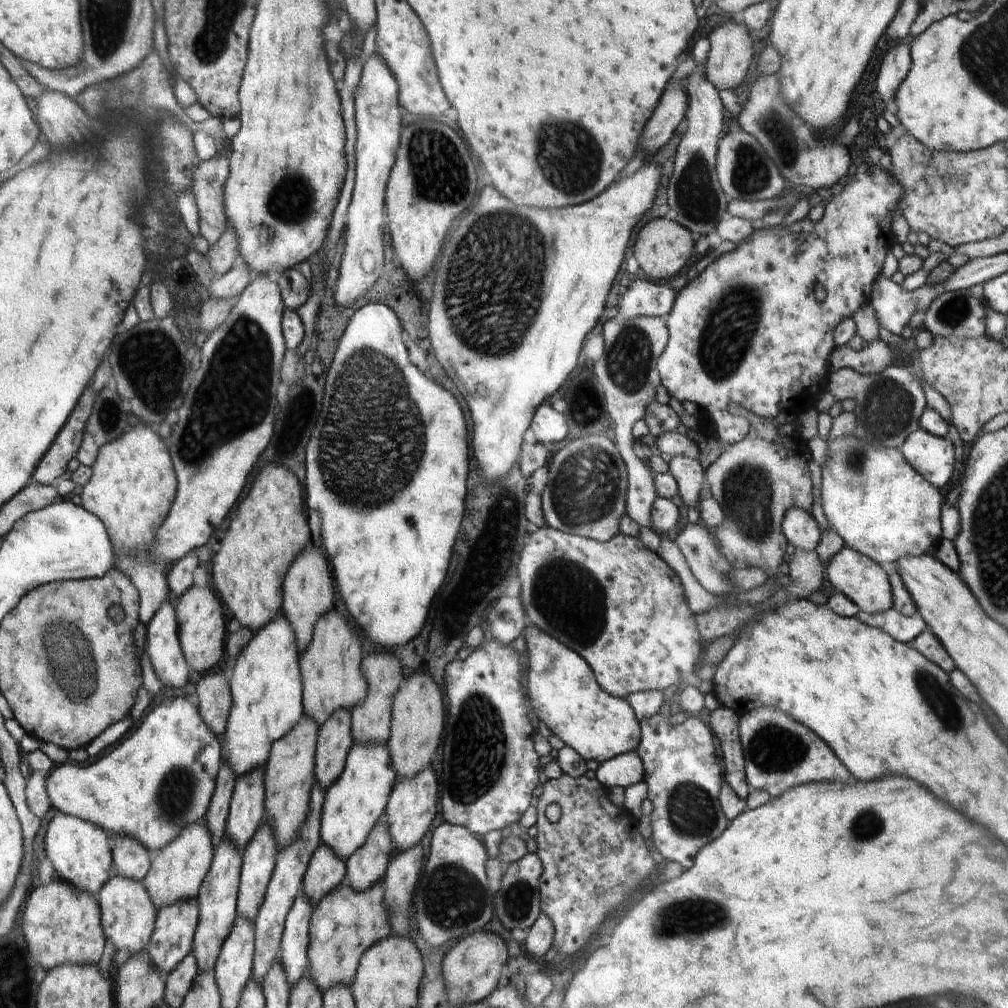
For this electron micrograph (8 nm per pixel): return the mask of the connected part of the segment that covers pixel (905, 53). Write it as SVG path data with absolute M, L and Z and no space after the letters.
M909 41L896 44L892 50L886 52L886 56L880 64L880 74L878 74L878 82L876 82L880 97L884 102L894 98L910 67L911 50Z

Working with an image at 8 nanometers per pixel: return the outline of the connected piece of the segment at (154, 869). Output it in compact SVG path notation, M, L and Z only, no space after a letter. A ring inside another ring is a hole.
M202 820L184 829L166 849L149 854L150 866L142 882L157 912L180 901L192 901L198 897L214 861L214 852L207 823Z

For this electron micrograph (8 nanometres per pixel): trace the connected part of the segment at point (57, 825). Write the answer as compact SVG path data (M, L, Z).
M58 812L49 822L45 836L45 851L60 880L66 881L78 890L86 891L96 899L103 892L103 886L115 873L111 838L107 832L91 822Z

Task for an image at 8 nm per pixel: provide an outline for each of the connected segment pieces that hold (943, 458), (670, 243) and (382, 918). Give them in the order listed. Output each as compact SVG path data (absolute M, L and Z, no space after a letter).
M918 427L899 448L915 471L938 488L952 478L956 454L948 437L939 437Z
M668 214L665 217L655 218L642 226L636 238L634 256L643 275L646 274L652 280L668 280L686 266L686 262L695 252L694 246L693 234Z
M345 878L312 911L310 922L310 968L306 975L322 993L333 987L348 987L357 976L360 960L367 950L393 934L388 910L383 903L382 880L367 891L354 891Z

